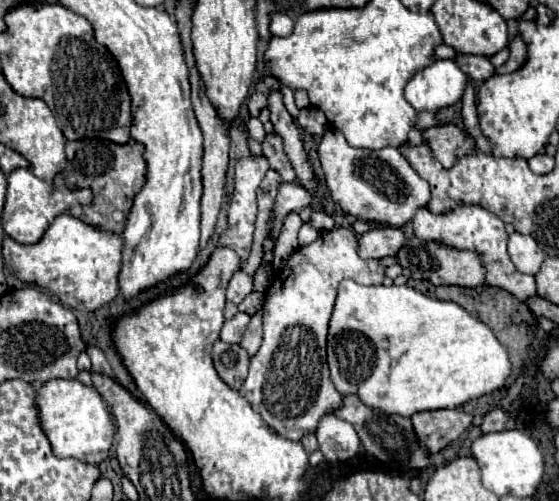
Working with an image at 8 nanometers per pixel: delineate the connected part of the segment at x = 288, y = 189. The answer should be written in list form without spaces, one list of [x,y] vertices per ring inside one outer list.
[[[283,182],[277,190],[277,198],[273,202],[273,210],[271,210],[271,218],[269,218],[269,230],[267,230],[267,238],[263,242],[263,264],[271,266],[273,262],[273,250],[275,250],[275,242],[281,234],[283,228],[283,220],[287,218],[287,214],[291,212],[301,212],[303,208],[307,208],[311,204],[313,196],[307,188],[303,188],[297,182]]]

